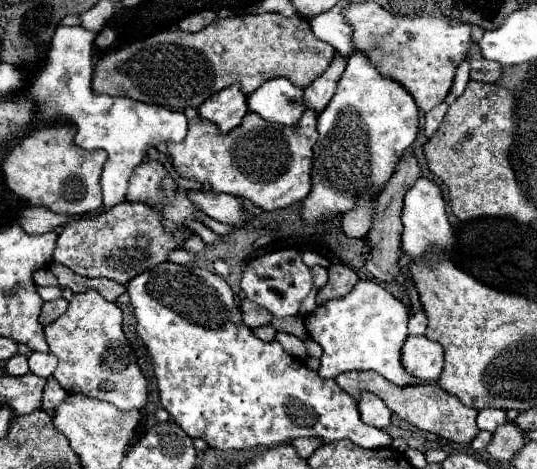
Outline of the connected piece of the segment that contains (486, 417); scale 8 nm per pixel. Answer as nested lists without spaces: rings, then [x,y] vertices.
[[[483,408],[483,410],[479,410],[479,416],[477,416],[479,430],[495,432],[505,422],[507,422],[505,410],[499,410],[499,408]]]

